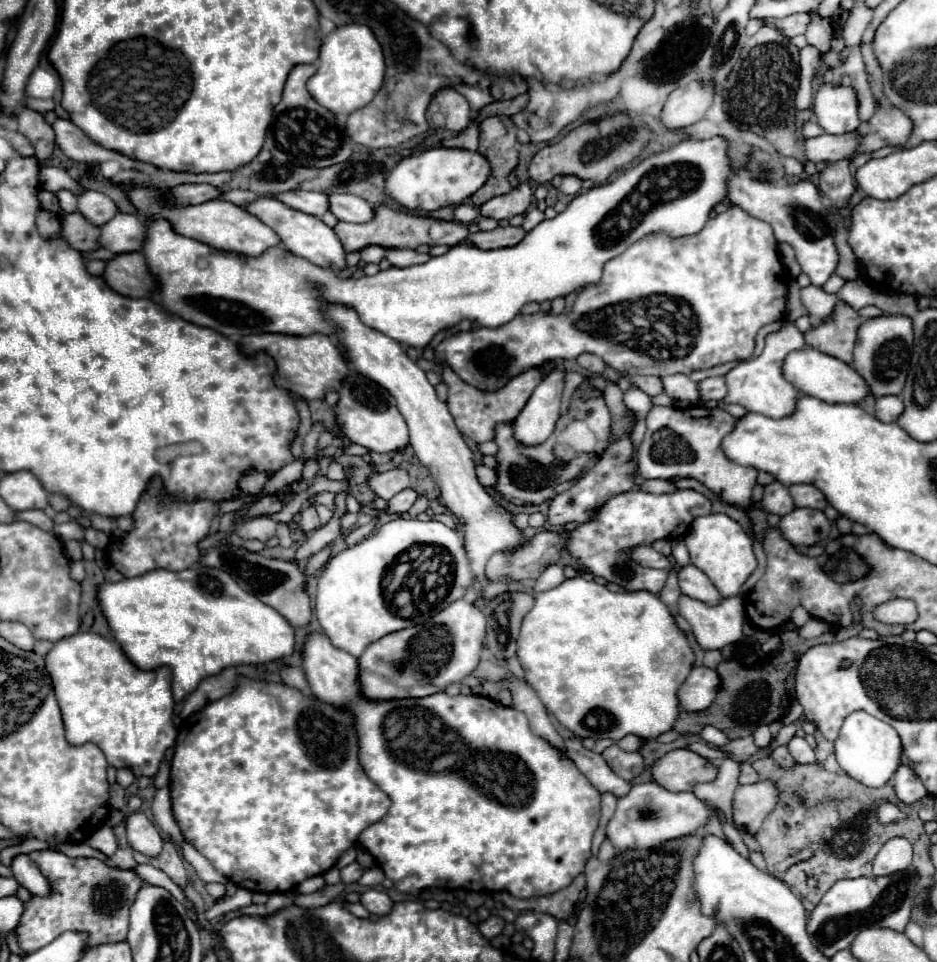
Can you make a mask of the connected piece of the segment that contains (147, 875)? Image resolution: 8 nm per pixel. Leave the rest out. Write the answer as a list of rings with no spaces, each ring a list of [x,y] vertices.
[[[137,864],[137,866],[133,868],[133,872],[135,872],[143,882],[147,882],[147,884],[153,884],[153,886],[165,886],[171,894],[179,892],[179,890],[173,886],[173,882],[171,882],[163,872],[159,872],[157,868],[153,868],[151,864]]]

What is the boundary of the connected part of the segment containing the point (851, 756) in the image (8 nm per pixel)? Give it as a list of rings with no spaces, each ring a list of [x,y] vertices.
[[[857,710],[851,712],[841,730],[839,736],[835,740],[835,756],[839,766],[857,782],[865,784],[865,786],[885,786],[889,782],[889,778],[895,774],[899,762],[901,762],[901,738],[897,736],[897,732],[883,720],[867,714],[865,710]]]

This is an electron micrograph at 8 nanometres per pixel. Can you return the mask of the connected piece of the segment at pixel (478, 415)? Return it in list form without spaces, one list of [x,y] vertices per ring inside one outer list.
[[[443,368],[441,372],[441,380],[447,384],[449,388],[449,398],[447,398],[447,408],[455,420],[455,426],[459,428],[459,432],[465,438],[471,438],[473,442],[487,442],[493,438],[493,426],[499,422],[509,422],[515,420],[517,414],[521,412],[521,408],[525,406],[525,402],[529,400],[531,392],[535,390],[537,382],[535,382],[535,368],[515,376],[513,380],[509,380],[501,390],[497,392],[481,392],[469,384],[465,384],[459,376],[455,376],[449,368]]]

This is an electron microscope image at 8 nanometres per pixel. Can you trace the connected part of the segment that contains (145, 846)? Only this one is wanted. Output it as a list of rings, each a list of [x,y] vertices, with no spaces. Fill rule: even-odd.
[[[131,812],[125,818],[125,830],[127,830],[127,840],[133,850],[145,856],[157,856],[161,852],[163,838],[157,826],[145,814]]]

